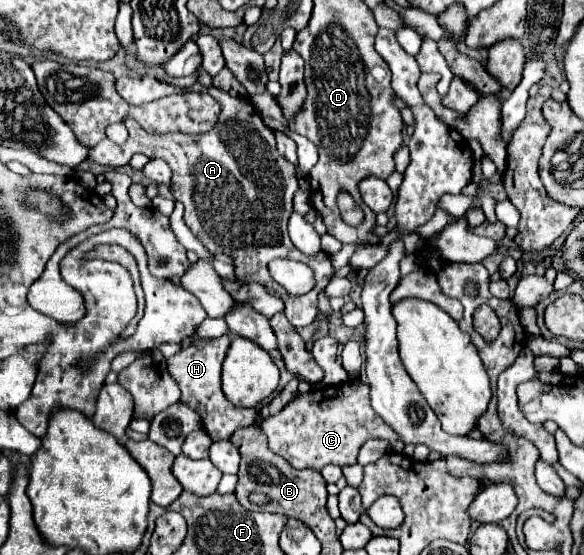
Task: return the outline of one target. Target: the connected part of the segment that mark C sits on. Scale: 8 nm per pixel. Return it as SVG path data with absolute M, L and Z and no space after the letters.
M348 379L336 387L318 387L306 395L298 395L278 415L264 419L260 427L268 435L270 449L296 469L312 467L318 471L328 463L338 467L354 465L360 447L368 439L386 439L392 441L394 449L402 449L392 427L372 409L370 389L362 379Z

